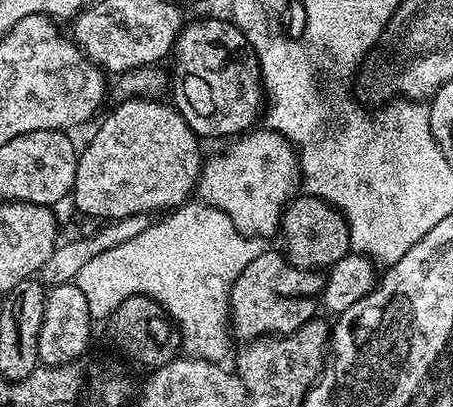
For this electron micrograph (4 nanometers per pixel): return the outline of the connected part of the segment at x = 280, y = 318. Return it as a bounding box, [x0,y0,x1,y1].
[229,250,325,342]

